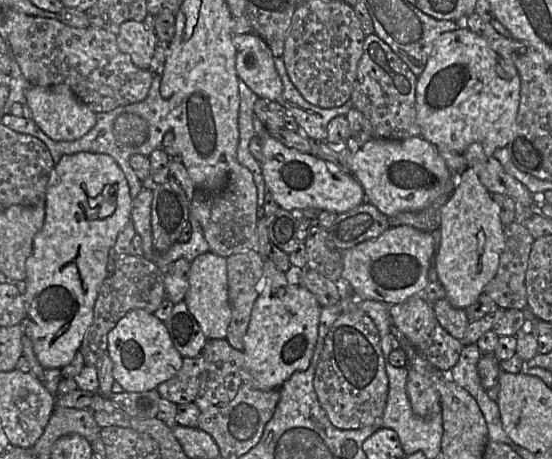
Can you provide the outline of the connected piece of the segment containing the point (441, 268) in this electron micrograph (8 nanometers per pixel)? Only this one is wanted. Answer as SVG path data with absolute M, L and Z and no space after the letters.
M471 167L459 175L452 195L442 207L439 229L441 239L437 251L434 251L433 265L438 279L445 289L445 298L453 307L464 310L479 298L486 284L496 275L500 256L505 246L504 225L500 220L498 206L493 201L492 194L481 183Z

